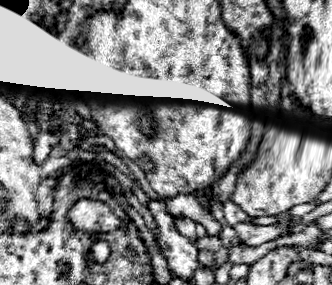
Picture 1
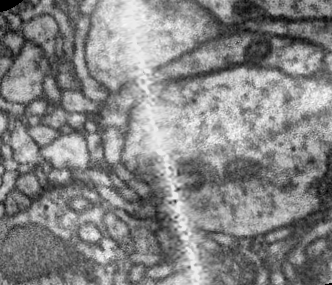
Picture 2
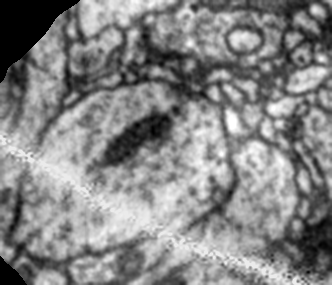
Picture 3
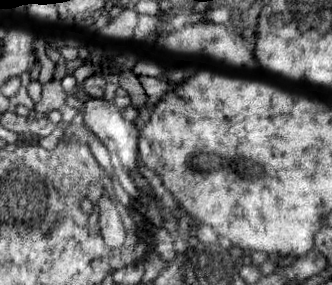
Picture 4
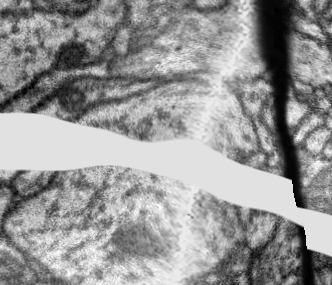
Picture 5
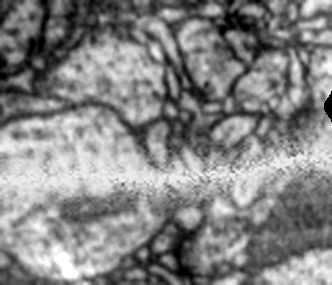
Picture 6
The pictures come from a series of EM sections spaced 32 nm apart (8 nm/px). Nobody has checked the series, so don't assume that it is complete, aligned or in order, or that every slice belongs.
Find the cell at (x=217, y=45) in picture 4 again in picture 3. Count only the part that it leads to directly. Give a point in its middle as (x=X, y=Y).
(x=264, y=200)

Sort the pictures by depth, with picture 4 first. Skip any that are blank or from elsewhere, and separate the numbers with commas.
4, 1, 2, 5, 6, 3

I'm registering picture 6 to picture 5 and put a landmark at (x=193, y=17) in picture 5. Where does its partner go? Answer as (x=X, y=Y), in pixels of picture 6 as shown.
(x=93, y=29)

